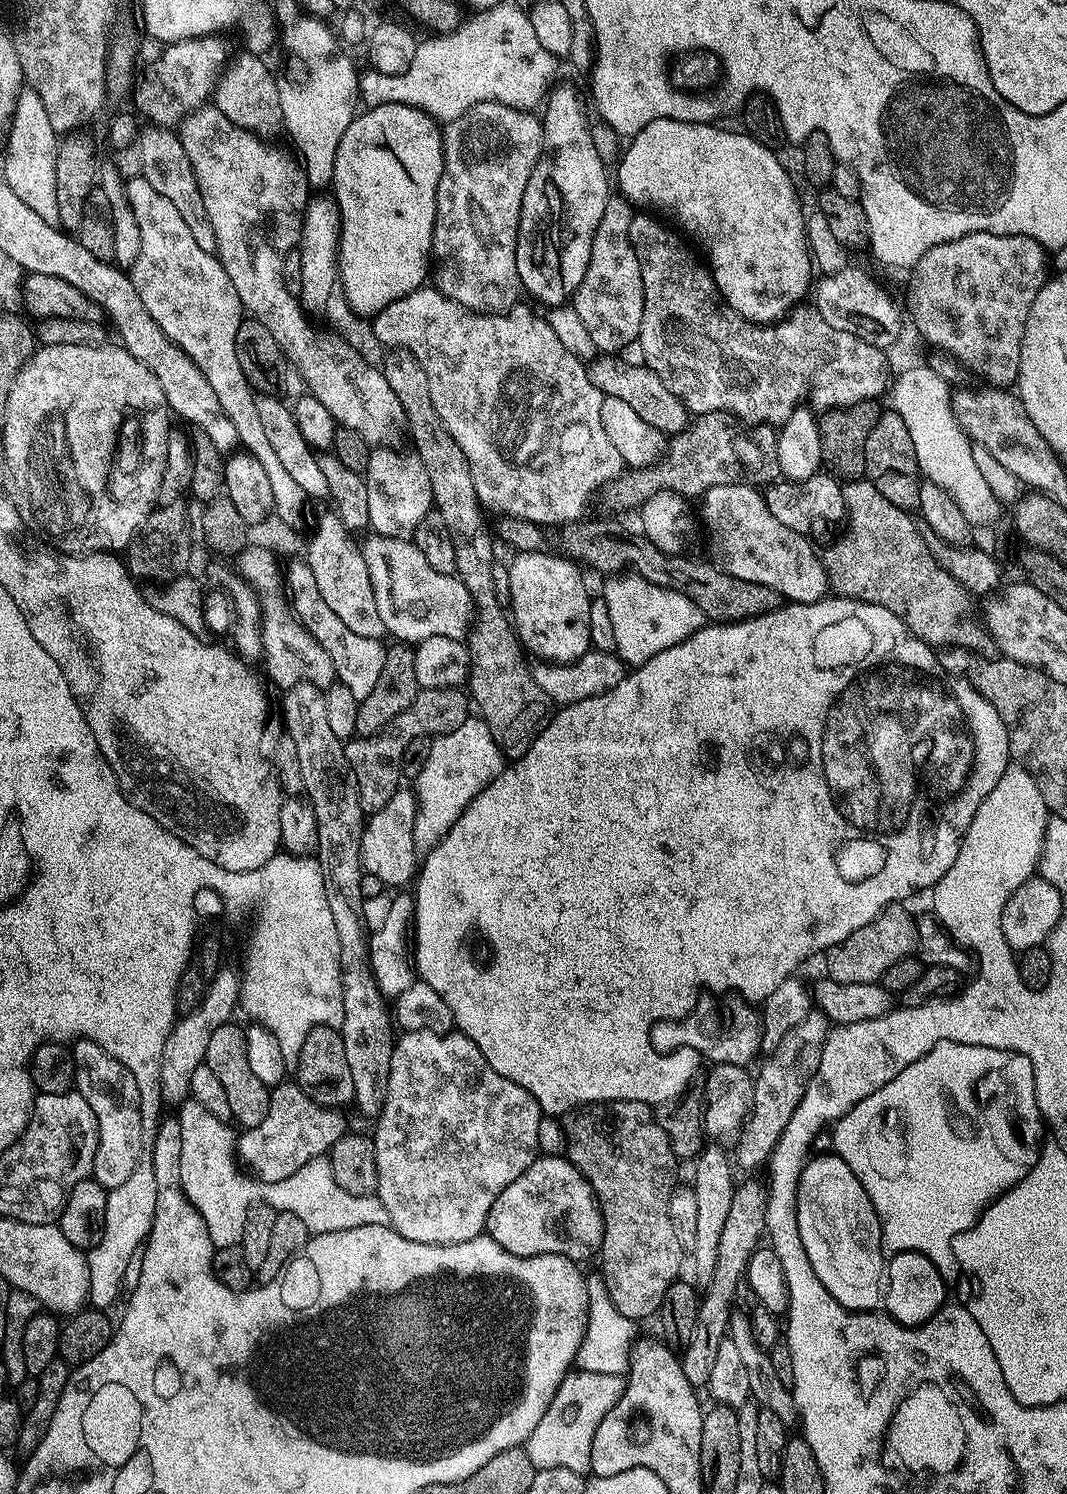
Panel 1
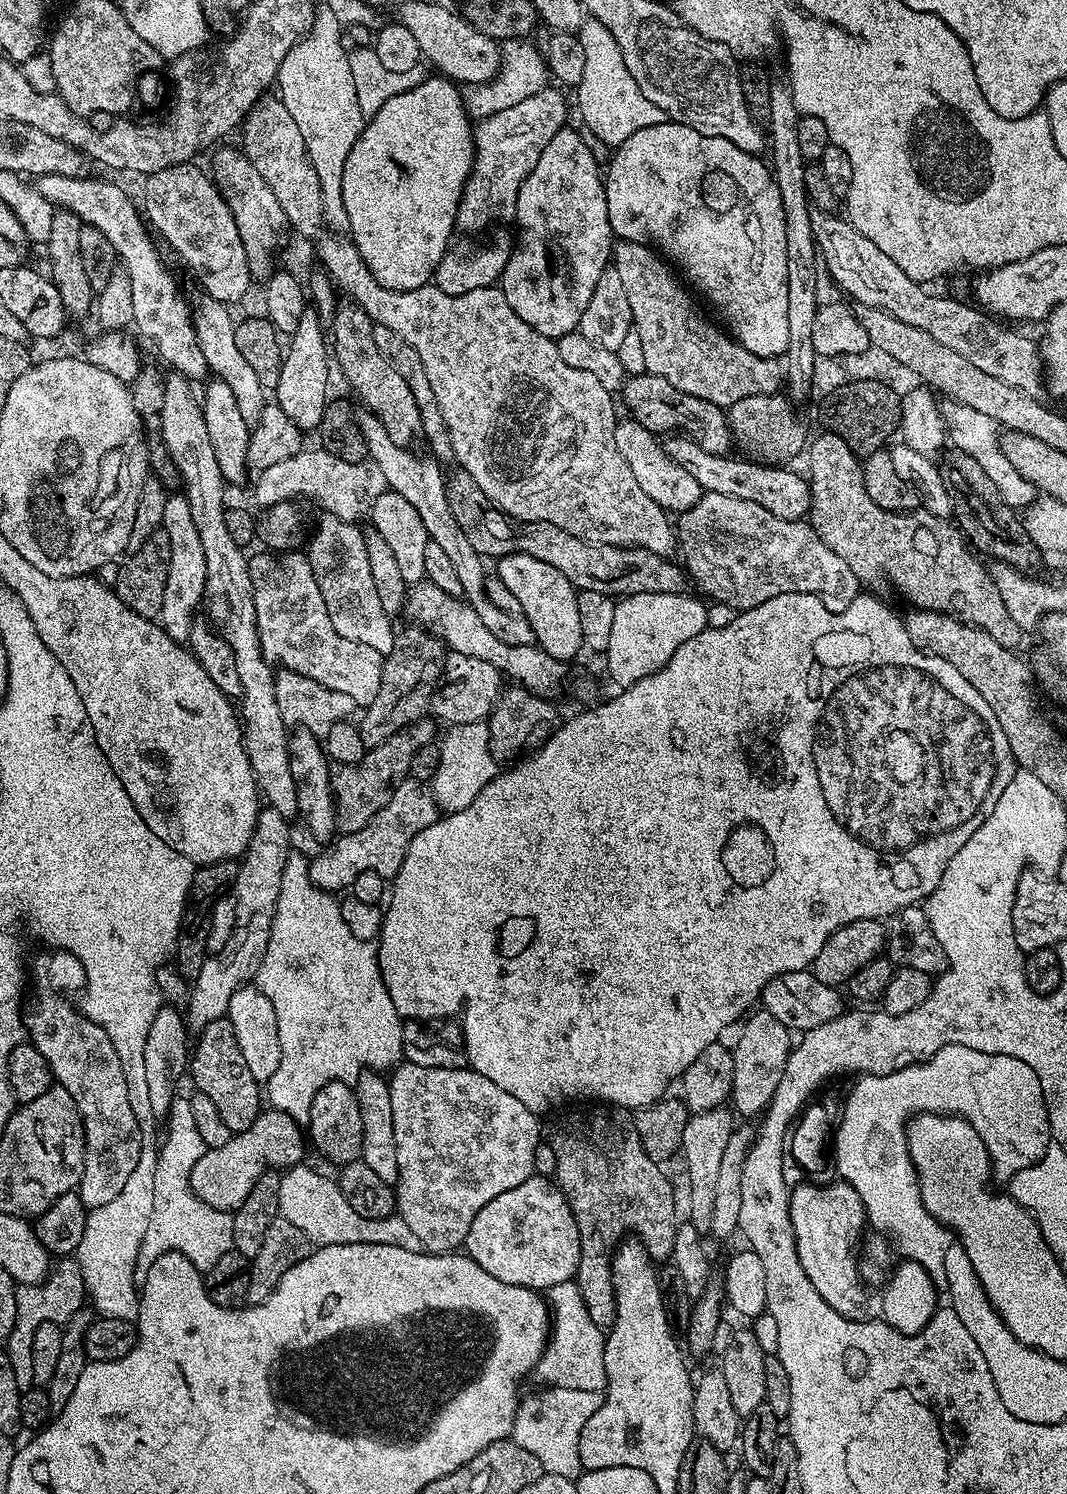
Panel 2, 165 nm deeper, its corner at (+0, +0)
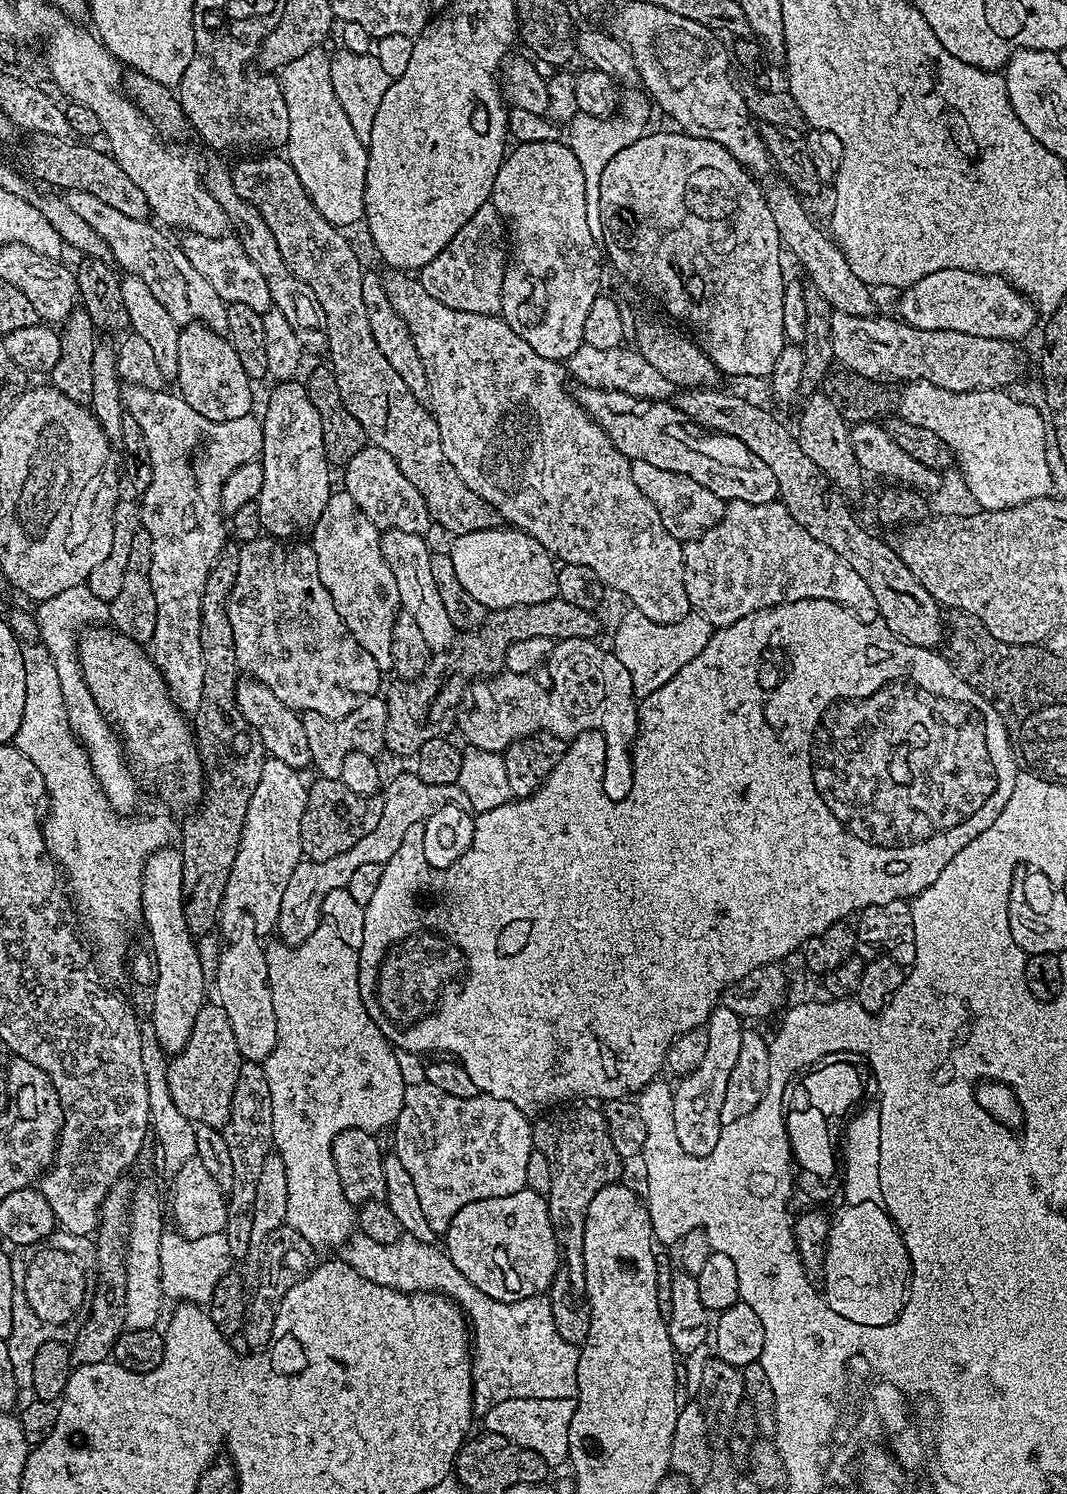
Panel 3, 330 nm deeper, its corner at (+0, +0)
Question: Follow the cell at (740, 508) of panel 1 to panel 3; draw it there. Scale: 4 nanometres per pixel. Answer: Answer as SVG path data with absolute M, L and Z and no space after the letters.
M727 501L722 520L710 529L701 532L683 545L684 581L689 605L712 623L713 629L725 628L738 618L756 612L759 608L773 608L799 600L829 600L846 611L854 613L867 624L877 623L880 611L874 602L874 593L866 587L859 574L854 574L846 562L830 546L818 538L806 534L798 522L786 510L782 502L751 504L750 502Z

